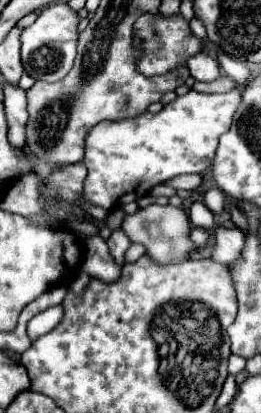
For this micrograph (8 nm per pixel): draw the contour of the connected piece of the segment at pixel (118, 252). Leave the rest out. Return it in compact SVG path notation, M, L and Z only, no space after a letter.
M116 230L116 232L112 232L112 236L108 238L108 246L110 246L112 258L122 266L122 264L124 264L124 252L126 252L126 248L130 246L128 236L126 236L122 230Z

